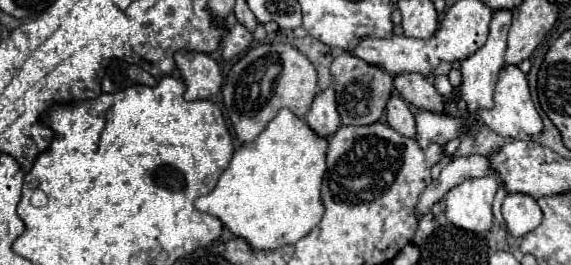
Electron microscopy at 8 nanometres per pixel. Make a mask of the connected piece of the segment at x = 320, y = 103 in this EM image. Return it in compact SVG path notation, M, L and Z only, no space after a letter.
M326 88L316 94L310 110L306 112L304 120L312 130L316 130L320 136L332 136L340 126L340 114L336 110L334 90Z

